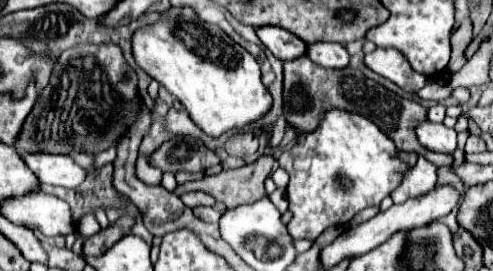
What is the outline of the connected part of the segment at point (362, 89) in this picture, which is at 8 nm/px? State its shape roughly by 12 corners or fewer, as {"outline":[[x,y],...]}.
{"outline":[[308,57],[284,63],[284,117],[296,133],[328,109],[368,117],[400,151],[424,151],[426,107],[358,69],[328,71]]}

